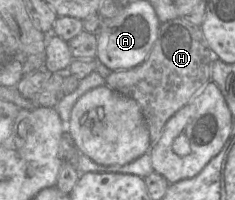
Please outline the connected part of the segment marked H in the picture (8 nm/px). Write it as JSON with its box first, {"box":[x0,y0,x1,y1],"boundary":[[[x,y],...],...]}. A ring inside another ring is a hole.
{"box":[105,17,213,146],"boundary":[[[178,17],[160,24],[157,39],[145,61],[131,69],[112,71],[105,82],[139,104],[153,146],[166,122],[211,81],[213,58],[201,27]]]}

